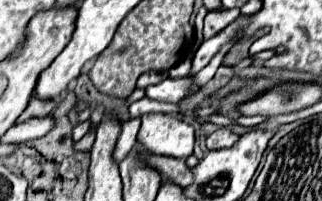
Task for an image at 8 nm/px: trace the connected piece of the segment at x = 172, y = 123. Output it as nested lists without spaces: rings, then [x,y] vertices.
[[[143,114],[137,140],[149,154],[187,158],[193,154],[193,126],[171,114]]]

